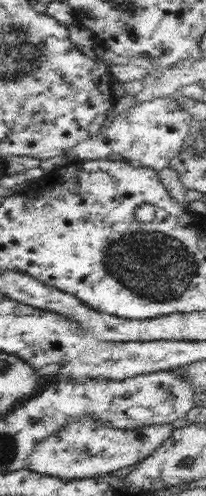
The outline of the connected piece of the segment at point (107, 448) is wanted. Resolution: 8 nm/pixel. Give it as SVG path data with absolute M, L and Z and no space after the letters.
M92 414L69 420L55 433L42 439L29 455L26 467L43 475L59 479L89 479L121 474L147 459L175 429L174 422L143 427L114 428Z

